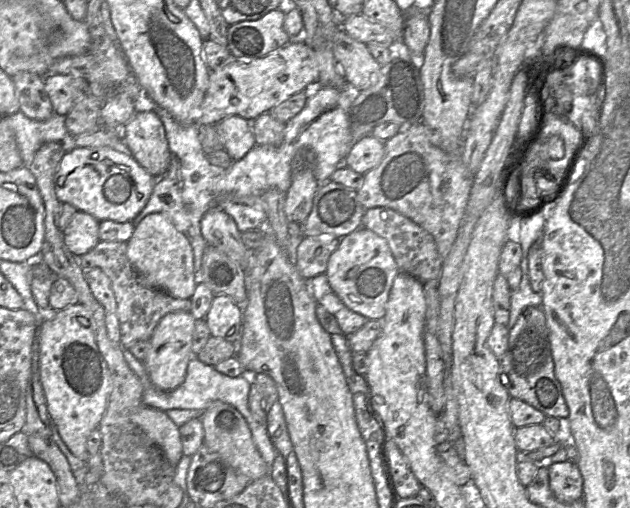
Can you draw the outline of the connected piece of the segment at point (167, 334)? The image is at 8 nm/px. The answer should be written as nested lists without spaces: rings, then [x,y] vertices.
[[[172,312],[165,315],[149,339],[149,350],[143,364],[151,383],[159,390],[169,392],[185,380],[187,366],[193,356],[191,351],[196,319],[190,312]]]

